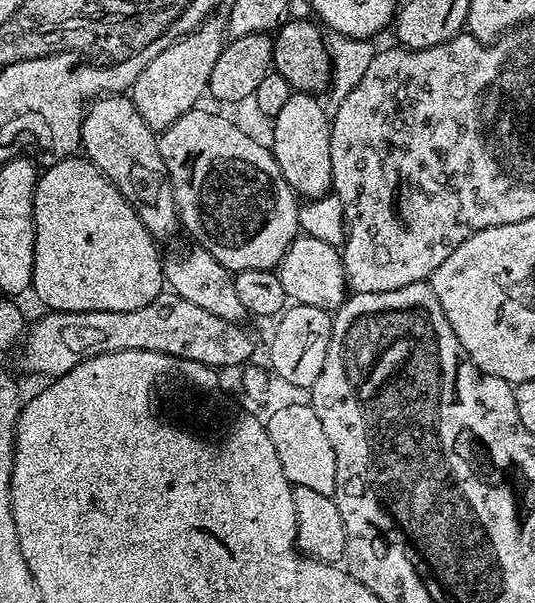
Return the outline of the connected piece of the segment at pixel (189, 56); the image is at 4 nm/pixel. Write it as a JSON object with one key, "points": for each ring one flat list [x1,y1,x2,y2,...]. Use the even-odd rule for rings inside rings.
{"points":[[211,16,199,24,191,34,185,34,180,40,168,44,140,76,136,76,132,87,132,97,136,104,136,112,144,116,144,124,148,124,156,132,166,130,180,116,195,109,198,102,207,93,212,68,216,68,216,60,222,47,226,45,226,20,222,16],[219,17,219,18,218,18]]}

